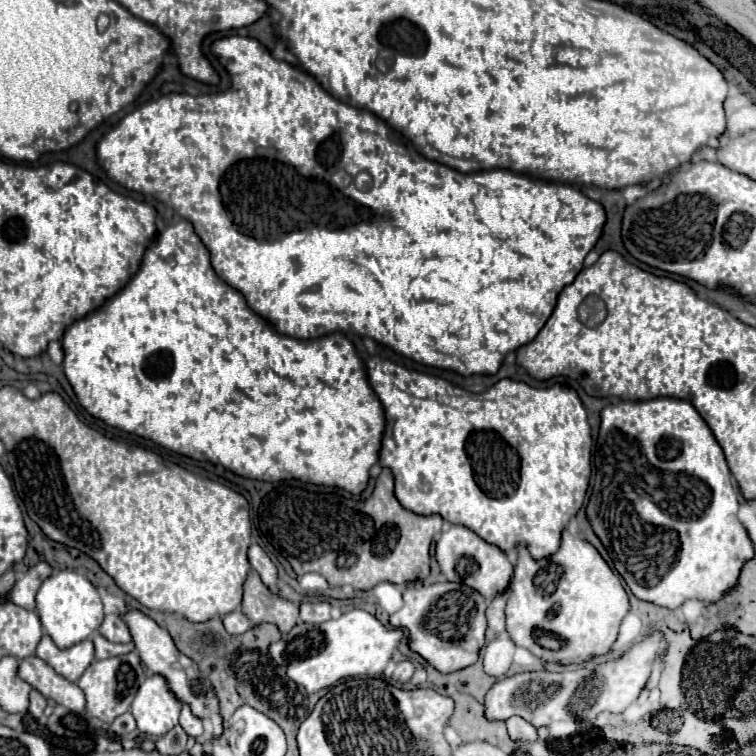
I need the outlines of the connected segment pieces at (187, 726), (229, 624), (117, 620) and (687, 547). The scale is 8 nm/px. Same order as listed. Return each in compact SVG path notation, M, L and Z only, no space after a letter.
M182 708L182 714L180 714L180 726L186 730L188 736L194 736L194 738L198 738L198 736L204 732L204 726L202 726L200 720L192 714L190 708Z
M234 610L232 614L222 616L222 624L228 634L242 634L252 626L252 622L240 610Z
M110 614L110 616L104 618L104 622L100 626L100 634L106 640L116 642L116 644L128 644L128 642L132 642L128 626L124 624L124 620L118 614Z
M654 398L606 406L602 410L594 466L594 490L586 514L606 546L614 568L636 598L674 610L692 598L718 602L724 590L736 586L740 570L754 558L754 546L744 524L738 520L738 492L732 486L724 452L690 402Z

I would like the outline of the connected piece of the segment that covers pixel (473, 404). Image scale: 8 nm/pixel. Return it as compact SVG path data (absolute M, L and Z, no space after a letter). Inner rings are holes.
M370 358L366 362L366 372L368 372L368 380L370 386L374 388L374 392L378 394L384 412L386 412L386 430L384 430L384 438L382 438L382 450L380 450L380 466L390 468L396 480L396 498L400 500L400 504L408 510L412 510L414 514L440 514L444 520L448 520L450 524L460 524L466 526L470 530L474 530L482 540L486 540L488 544L498 546L502 552L508 552L512 548L516 548L518 544L524 544L532 558L540 560L540 558L548 558L548 554L554 554L560 548L560 534L566 528L566 524L570 522L572 516L578 514L586 490L588 490L588 482L590 482L590 472L592 472L592 434L590 434L590 424L588 424L588 416L586 410L576 394L574 388L568 386L560 386L554 384L552 388L532 388L524 382L514 382L514 380L500 380L498 384L494 384L488 392L484 394L472 394L464 388L458 388L450 382L446 382L444 378L438 376L430 376L430 374L422 374L422 372L412 372L408 368L402 368L390 360L384 358Z

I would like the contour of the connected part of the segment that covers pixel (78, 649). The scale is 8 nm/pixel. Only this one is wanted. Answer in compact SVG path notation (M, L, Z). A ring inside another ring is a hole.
M44 634L36 648L36 656L40 660L44 660L48 666L52 666L56 670L56 674L64 676L70 682L76 682L82 676L82 672L86 670L86 666L92 662L94 646L92 646L92 640L82 640L70 648L60 650L52 642L52 638L48 634Z

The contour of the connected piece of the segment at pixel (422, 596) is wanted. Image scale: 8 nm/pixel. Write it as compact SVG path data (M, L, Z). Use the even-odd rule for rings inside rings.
M412 582L404 590L404 606L390 616L390 626L408 630L408 646L412 652L420 654L428 664L432 664L442 674L452 674L456 670L468 668L478 660L480 648L486 642L486 600L480 592L464 584L438 582L432 586Z

